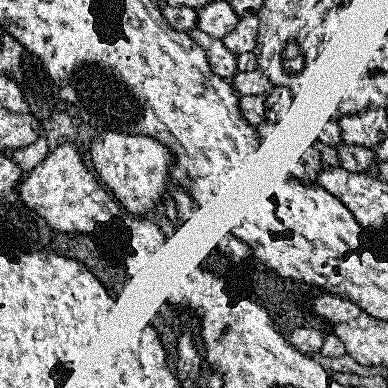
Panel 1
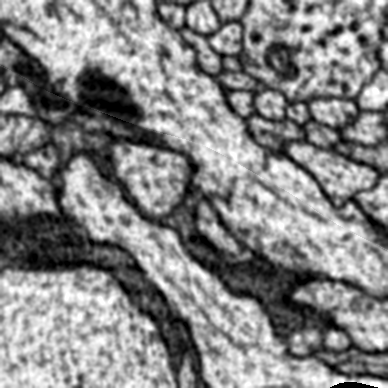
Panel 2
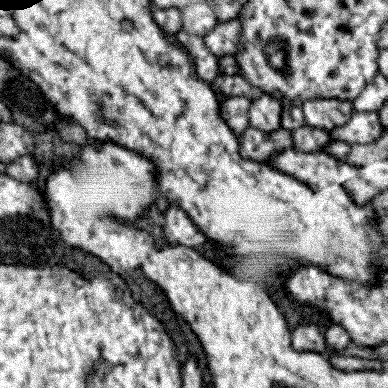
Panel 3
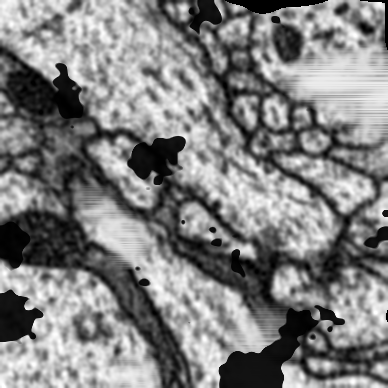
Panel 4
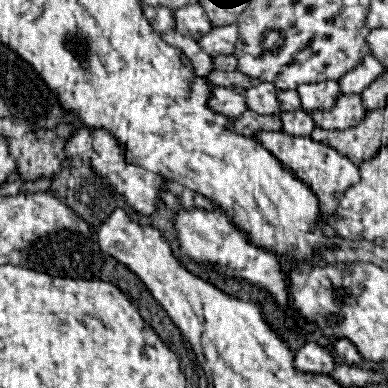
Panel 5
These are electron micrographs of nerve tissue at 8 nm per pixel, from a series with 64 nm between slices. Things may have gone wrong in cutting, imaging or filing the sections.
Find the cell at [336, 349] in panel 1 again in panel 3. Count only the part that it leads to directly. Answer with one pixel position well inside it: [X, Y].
[338, 339]

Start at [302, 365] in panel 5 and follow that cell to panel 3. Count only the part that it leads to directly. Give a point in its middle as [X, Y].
[306, 338]

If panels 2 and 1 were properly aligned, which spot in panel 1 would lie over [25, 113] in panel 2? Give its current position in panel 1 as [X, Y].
[15, 109]

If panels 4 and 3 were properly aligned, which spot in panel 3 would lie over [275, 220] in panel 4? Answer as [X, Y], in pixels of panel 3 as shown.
[290, 218]

